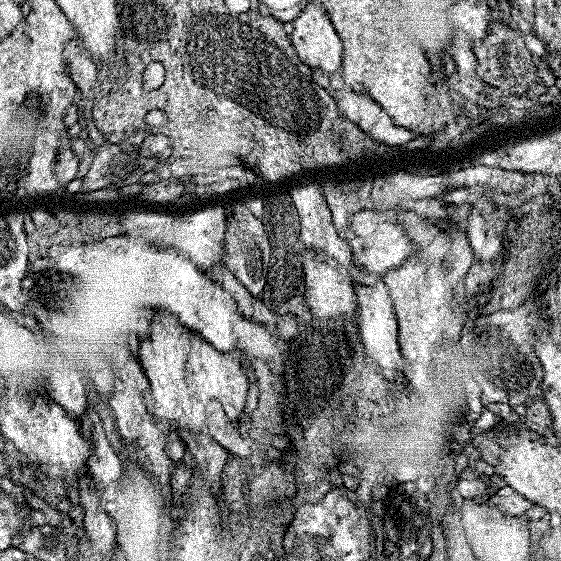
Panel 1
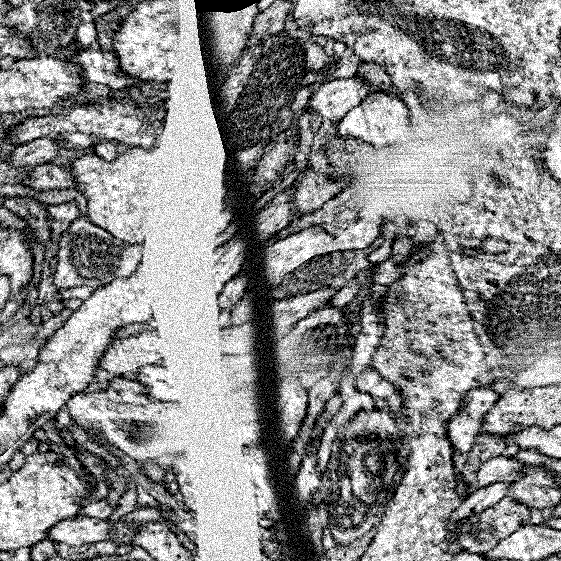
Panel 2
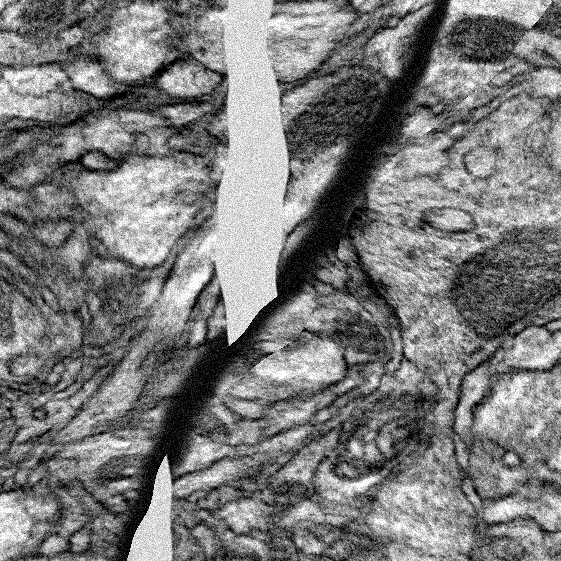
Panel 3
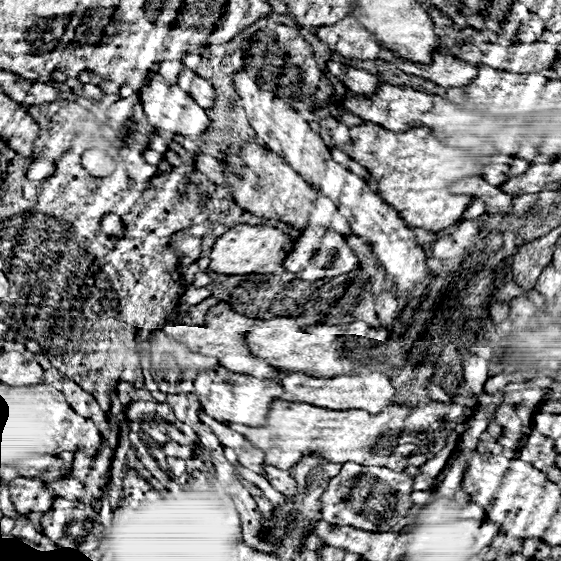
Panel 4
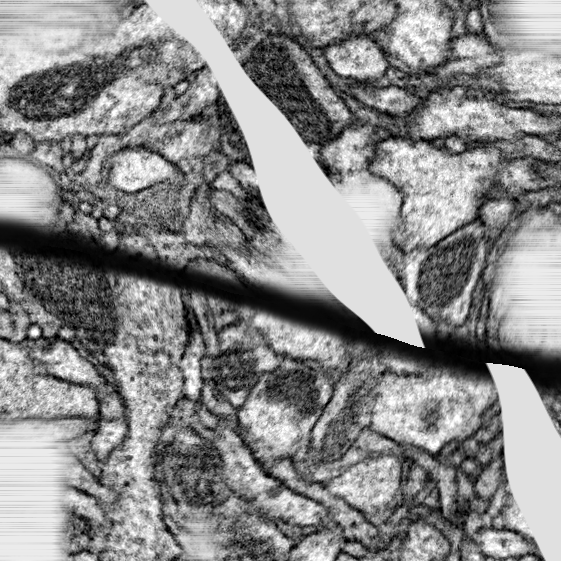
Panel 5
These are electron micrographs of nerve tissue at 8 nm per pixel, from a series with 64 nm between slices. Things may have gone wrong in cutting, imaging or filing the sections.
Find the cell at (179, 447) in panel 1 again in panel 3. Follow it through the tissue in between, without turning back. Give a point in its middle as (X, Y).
(96, 161)

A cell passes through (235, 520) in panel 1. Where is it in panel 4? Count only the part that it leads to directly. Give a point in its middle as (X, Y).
(542, 177)

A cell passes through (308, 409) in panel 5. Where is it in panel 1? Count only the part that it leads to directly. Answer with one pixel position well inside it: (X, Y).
(376, 245)

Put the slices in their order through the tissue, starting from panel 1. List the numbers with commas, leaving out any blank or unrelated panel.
1, 4, 3, 2, 5

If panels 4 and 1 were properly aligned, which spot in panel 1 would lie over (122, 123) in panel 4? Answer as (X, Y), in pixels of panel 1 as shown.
(115, 160)

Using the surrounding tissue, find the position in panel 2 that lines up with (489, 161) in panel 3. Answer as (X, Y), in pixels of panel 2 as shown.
(509, 179)

